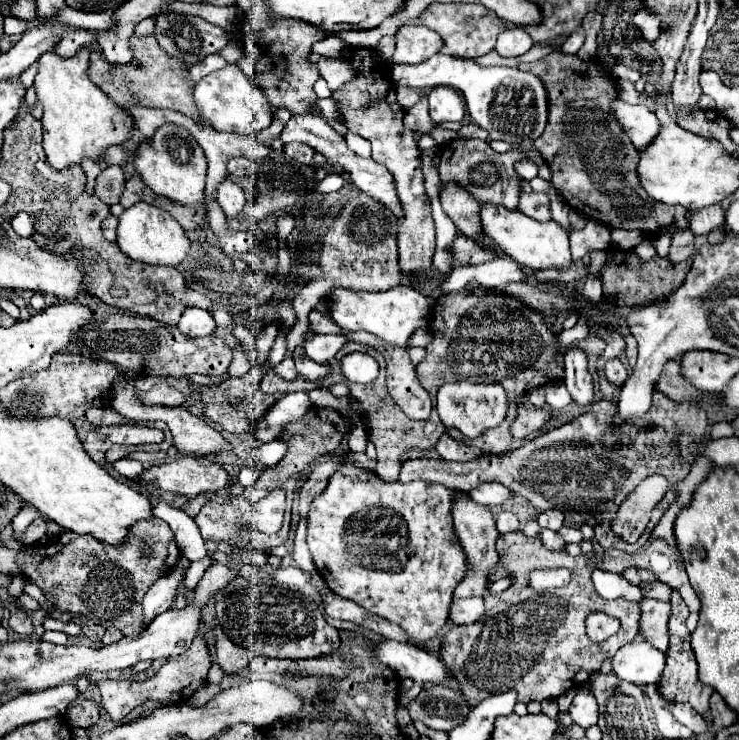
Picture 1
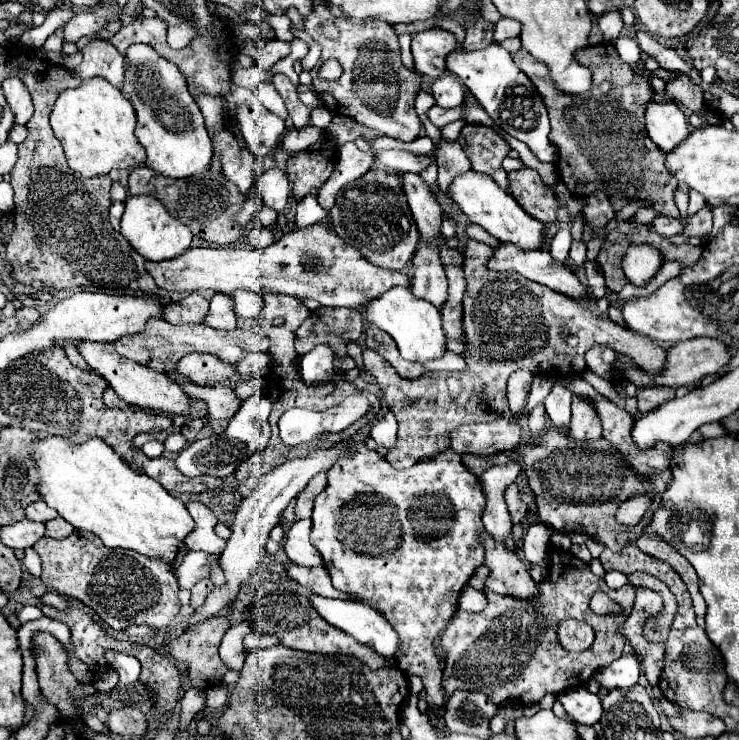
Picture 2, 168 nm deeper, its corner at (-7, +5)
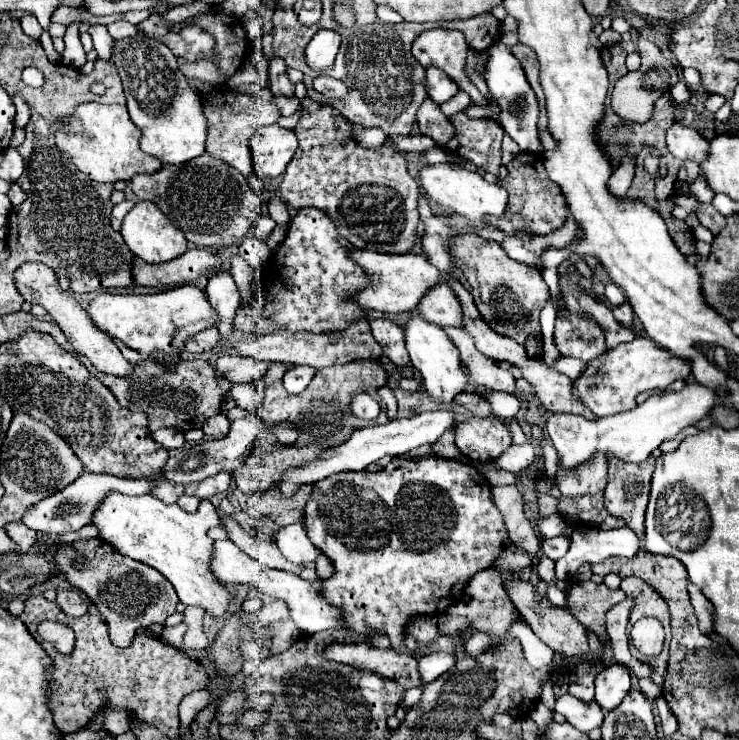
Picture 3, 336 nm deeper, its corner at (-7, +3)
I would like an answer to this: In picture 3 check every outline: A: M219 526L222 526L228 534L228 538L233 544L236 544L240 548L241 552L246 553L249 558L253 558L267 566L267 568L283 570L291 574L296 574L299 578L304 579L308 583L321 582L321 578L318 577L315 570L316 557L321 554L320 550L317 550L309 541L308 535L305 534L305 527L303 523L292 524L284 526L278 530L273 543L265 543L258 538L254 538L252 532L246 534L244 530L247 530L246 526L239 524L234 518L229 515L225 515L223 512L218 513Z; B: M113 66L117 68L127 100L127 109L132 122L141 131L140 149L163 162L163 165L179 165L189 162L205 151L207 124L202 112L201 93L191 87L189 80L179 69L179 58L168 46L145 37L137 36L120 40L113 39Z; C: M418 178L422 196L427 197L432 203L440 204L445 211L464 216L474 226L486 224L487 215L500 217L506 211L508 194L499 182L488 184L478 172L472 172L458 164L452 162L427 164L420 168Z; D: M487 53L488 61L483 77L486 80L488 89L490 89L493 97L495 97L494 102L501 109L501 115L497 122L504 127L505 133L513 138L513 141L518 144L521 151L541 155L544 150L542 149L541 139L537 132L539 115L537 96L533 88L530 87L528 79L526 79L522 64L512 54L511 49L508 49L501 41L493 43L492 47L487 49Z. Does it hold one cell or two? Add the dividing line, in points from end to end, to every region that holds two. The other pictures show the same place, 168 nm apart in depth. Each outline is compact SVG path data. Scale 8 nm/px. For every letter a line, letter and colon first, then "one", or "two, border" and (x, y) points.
A: two, border (275, 542), (279, 551), (289, 561), (298, 564), (314, 563)
B: one
C: one
D: one

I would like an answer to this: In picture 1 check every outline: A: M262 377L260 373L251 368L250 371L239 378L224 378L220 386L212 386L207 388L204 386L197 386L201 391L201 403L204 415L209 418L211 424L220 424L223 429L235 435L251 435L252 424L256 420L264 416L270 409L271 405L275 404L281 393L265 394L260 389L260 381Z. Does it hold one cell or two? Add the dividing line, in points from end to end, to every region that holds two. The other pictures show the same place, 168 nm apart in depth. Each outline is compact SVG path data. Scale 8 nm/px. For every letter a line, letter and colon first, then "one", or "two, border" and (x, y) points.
A: one

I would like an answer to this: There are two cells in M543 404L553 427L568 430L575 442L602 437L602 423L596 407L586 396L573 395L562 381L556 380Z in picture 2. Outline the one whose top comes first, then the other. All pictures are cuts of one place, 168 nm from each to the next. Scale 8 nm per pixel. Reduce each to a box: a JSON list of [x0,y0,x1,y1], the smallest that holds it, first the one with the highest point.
[[543,380,573,430],[569,395,602,442]]

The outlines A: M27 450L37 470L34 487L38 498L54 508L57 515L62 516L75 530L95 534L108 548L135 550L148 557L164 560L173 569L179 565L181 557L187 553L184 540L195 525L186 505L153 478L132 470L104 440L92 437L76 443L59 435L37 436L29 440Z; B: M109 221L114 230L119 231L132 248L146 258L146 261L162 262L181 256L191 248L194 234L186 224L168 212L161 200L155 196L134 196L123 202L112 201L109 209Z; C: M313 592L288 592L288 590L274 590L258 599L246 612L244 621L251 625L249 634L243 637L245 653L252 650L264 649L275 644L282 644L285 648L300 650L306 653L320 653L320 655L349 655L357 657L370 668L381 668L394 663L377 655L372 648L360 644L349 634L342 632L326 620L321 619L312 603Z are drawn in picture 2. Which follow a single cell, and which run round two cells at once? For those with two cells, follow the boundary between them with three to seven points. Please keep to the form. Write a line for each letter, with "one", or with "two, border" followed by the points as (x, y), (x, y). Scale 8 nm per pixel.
A: one
B: two, border (125, 203), (120, 216), (119, 230)
C: two, border (251, 631), (271, 634), (279, 642)

